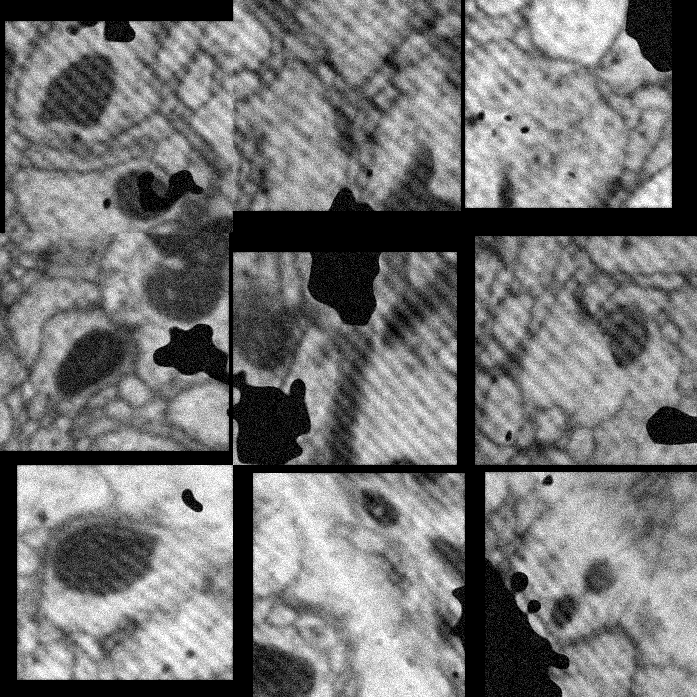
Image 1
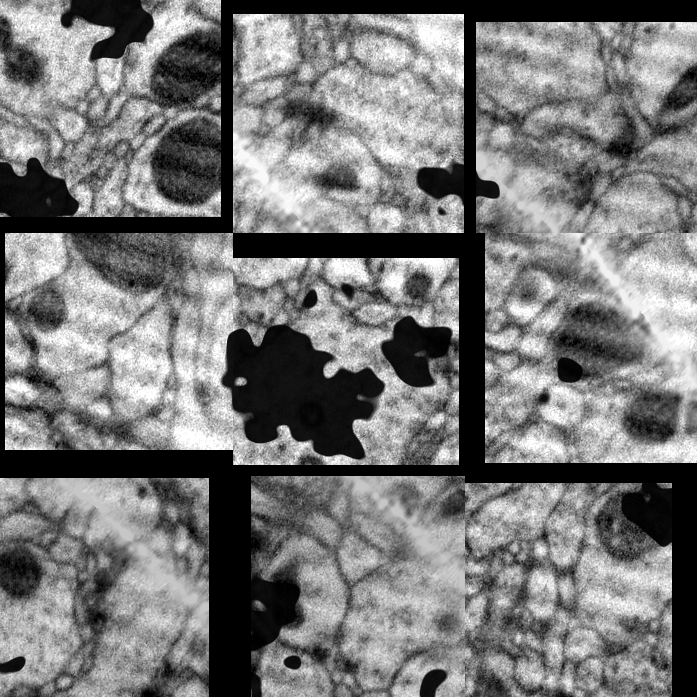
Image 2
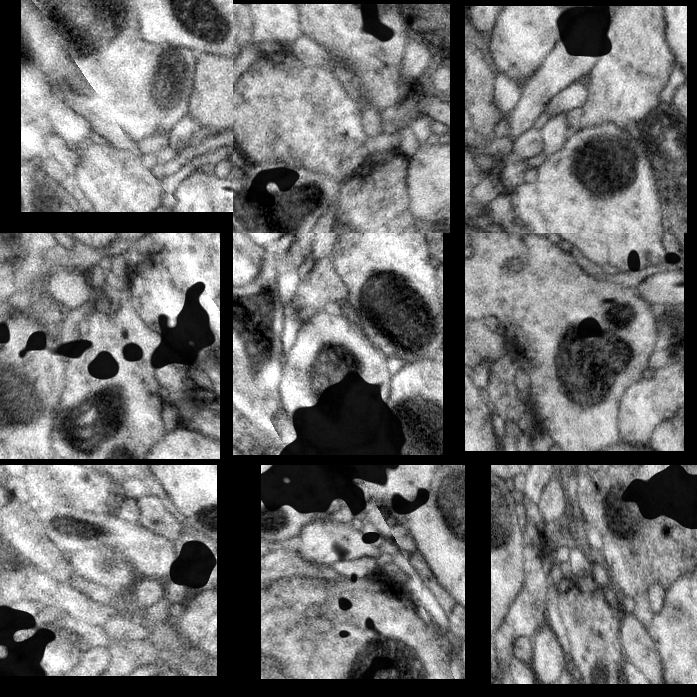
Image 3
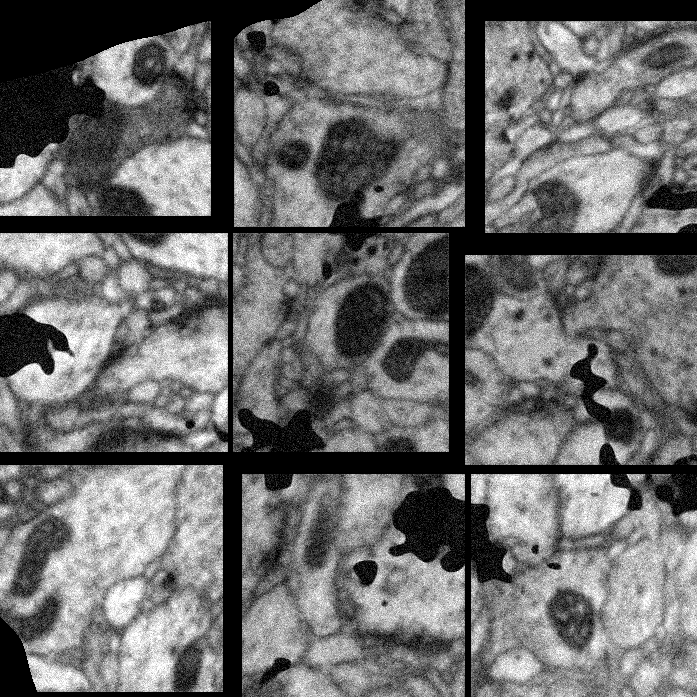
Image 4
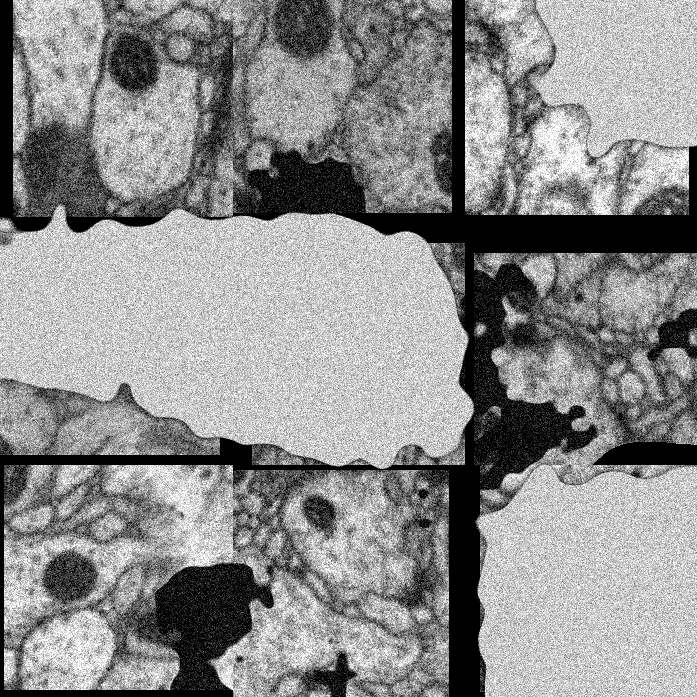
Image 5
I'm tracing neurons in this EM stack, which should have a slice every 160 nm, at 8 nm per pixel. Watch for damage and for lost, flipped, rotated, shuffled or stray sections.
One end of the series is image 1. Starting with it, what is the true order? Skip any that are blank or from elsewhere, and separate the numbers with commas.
1, 5, 2, 4, 3

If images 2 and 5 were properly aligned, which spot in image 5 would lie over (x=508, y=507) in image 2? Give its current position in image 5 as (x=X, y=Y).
(x=642, y=285)

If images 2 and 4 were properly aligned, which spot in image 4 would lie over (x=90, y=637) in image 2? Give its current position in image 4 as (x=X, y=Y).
(x=218, y=274)

